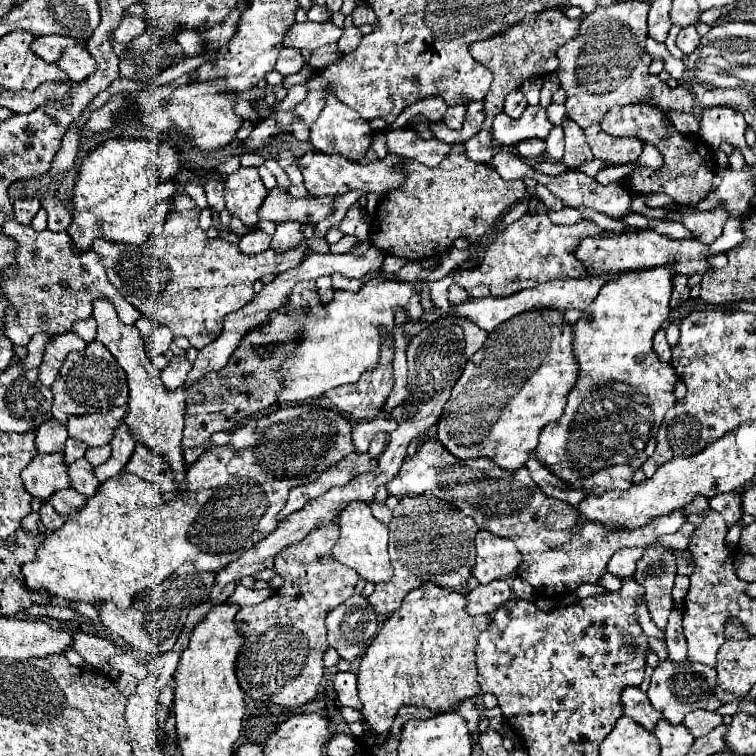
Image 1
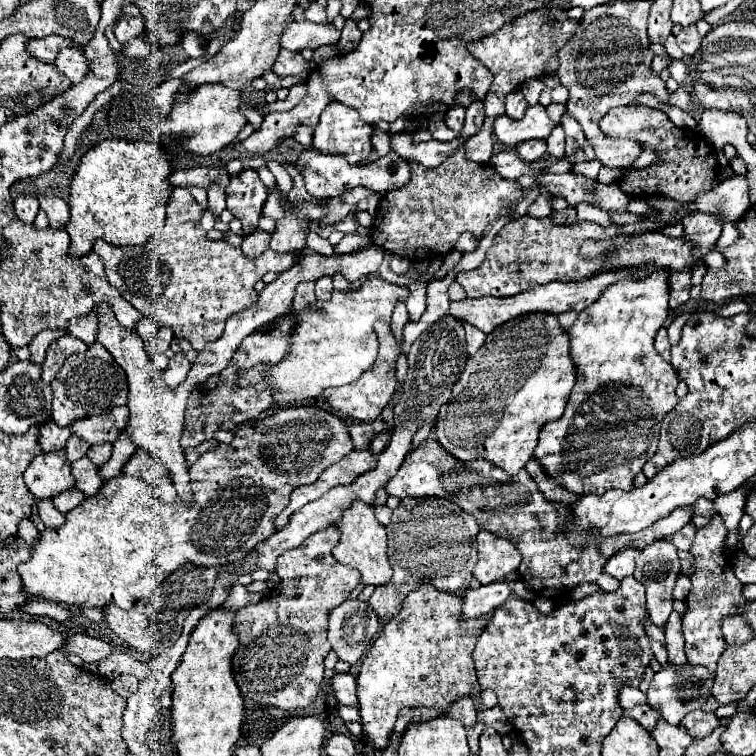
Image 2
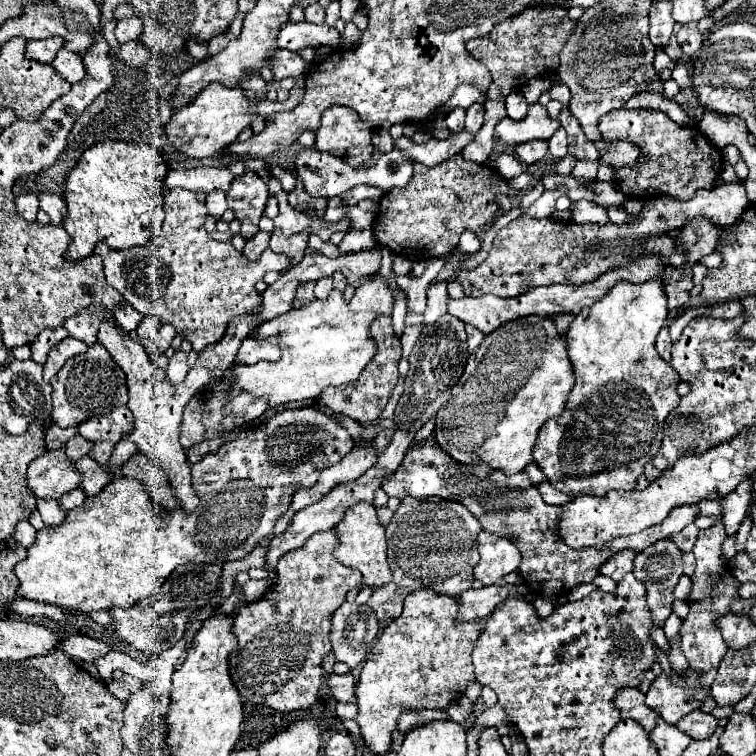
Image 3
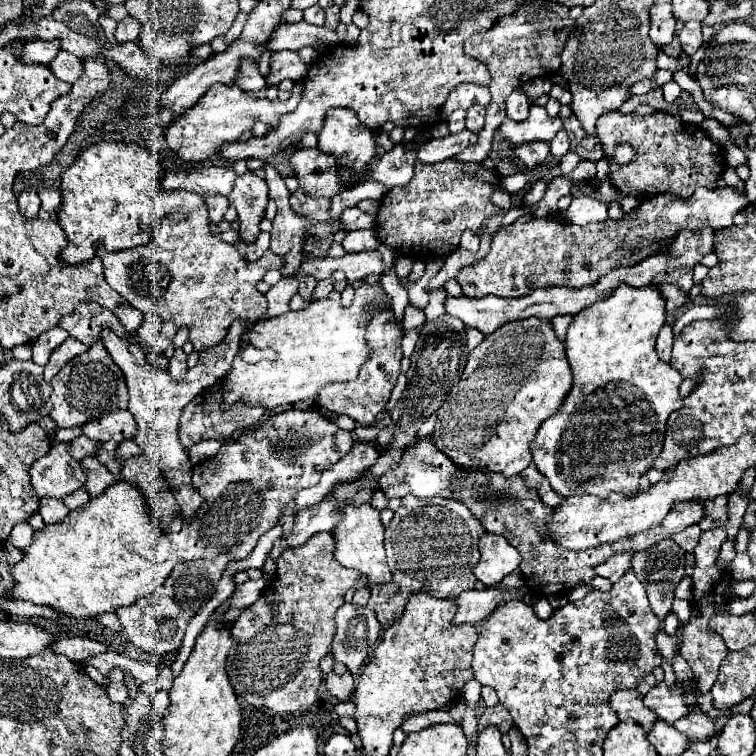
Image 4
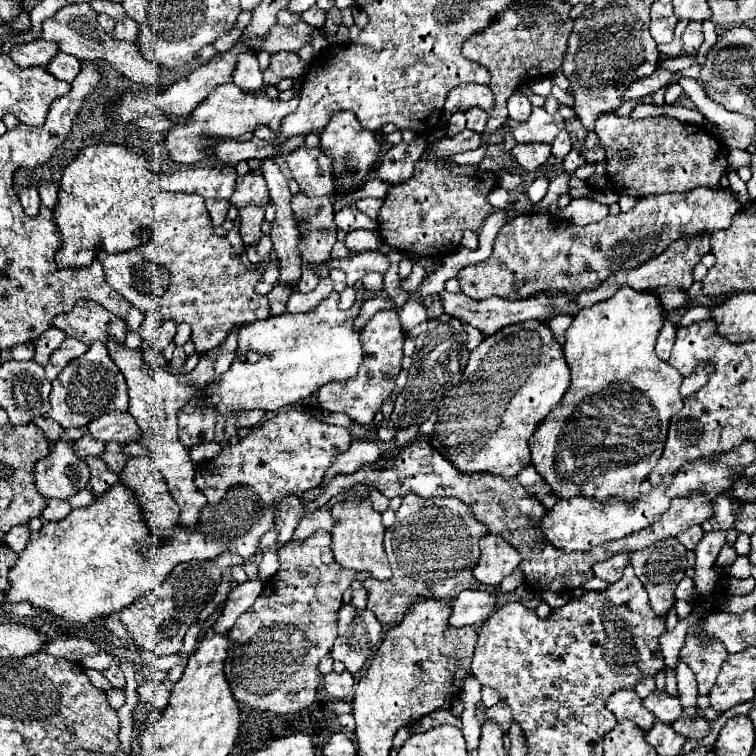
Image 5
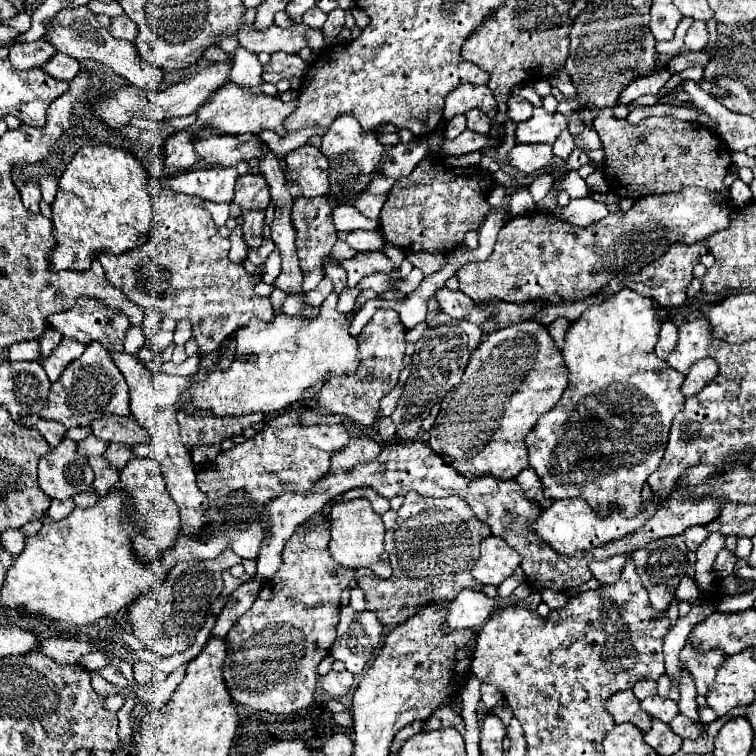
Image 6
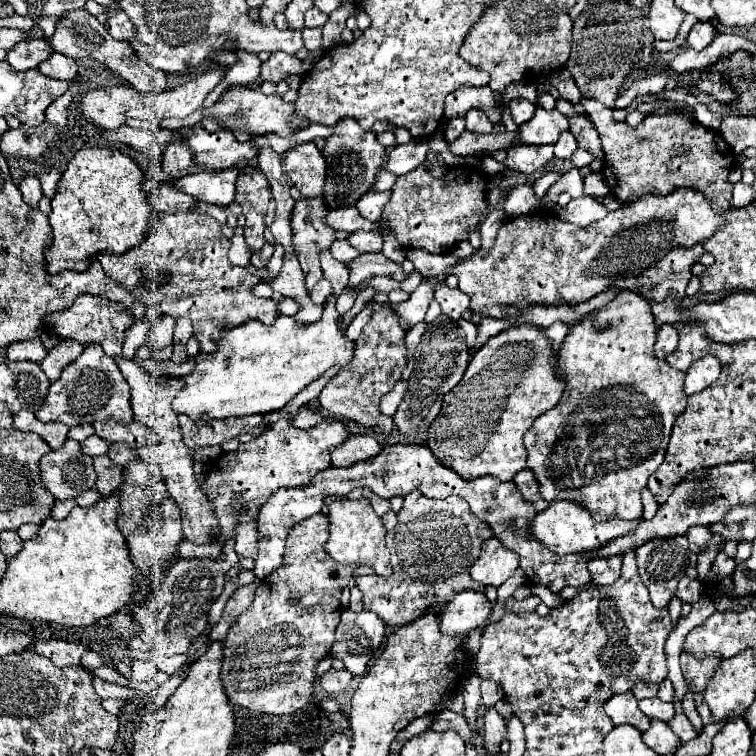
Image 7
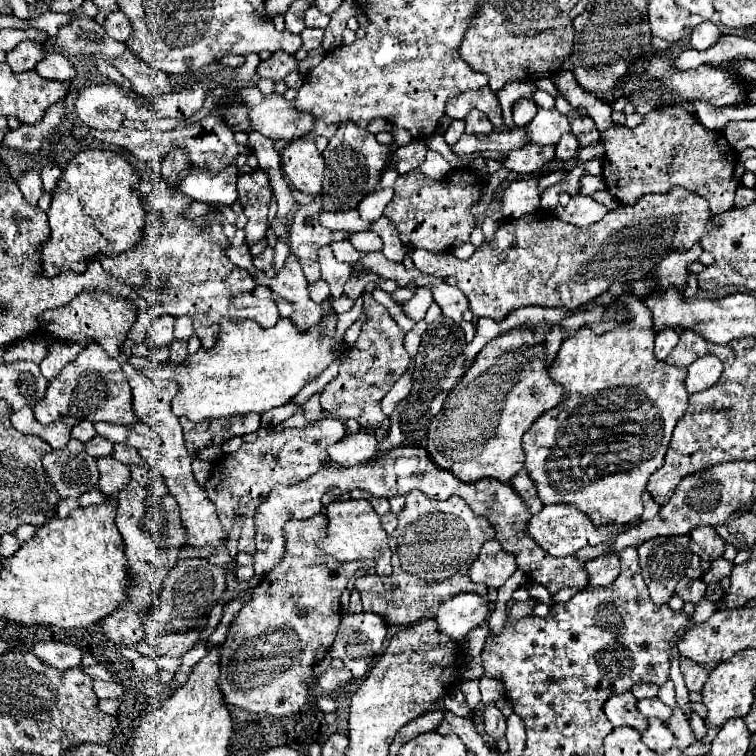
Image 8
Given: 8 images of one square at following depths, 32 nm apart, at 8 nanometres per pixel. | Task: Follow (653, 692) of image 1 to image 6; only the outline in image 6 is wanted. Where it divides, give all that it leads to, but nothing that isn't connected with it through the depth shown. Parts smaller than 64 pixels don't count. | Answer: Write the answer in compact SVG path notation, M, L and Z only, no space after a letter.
M658 694L642 700L640 706L642 706L642 710L646 710L650 716L654 716L654 718L666 722L666 724L670 724L670 722L680 714L680 708L678 708L678 702L676 702L676 700L672 700L672 698L662 698L662 696L658 696Z

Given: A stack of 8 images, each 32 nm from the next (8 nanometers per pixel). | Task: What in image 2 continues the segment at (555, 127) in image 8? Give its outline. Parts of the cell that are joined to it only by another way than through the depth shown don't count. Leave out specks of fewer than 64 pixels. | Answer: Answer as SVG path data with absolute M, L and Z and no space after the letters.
M536 104L536 106L528 106L524 118L520 118L520 120L512 120L506 114L498 116L498 120L494 122L494 134L502 144L516 146L516 144L520 144L524 140L532 140L532 138L546 140L546 136L550 136L554 126L556 124L548 118L546 108Z

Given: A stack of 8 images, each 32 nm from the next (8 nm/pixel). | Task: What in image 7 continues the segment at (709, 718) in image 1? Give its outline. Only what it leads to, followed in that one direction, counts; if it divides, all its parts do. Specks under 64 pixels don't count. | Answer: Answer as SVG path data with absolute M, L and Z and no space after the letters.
M676 712L674 720L670 720L670 728L676 732L676 736L678 736L682 742L694 740L694 738L698 736L696 728L690 724L690 720L688 720L682 712Z

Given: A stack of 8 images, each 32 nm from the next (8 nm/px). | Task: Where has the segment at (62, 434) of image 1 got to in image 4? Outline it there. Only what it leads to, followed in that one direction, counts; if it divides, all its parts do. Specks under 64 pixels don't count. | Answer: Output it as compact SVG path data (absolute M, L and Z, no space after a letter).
M66 428L66 430L56 430L54 434L50 434L48 440L50 440L50 446L56 446L58 442L70 442L80 434L82 434L80 428Z

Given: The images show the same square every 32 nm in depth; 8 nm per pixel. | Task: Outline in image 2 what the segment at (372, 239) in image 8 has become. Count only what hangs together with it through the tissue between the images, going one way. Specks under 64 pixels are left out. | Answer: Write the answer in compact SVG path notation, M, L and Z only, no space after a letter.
M346 234L336 246L334 246L334 252L336 254L346 254L346 252L354 252L362 246L370 246L370 236L358 236L358 234Z

